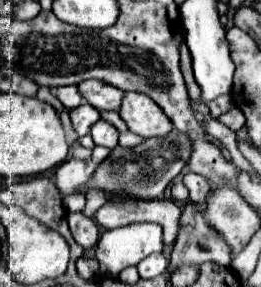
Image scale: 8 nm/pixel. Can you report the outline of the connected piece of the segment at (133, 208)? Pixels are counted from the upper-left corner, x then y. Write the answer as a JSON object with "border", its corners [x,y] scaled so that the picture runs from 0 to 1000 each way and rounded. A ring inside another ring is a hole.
{"border":[[[609,693],[609,700],[464,700],[425,707],[410,700],[364,749],[372,777],[402,798],[441,798],[464,784],[525,777],[525,770],[579,770],[609,777],[625,791],[625,833],[632,854],[663,854],[686,812],[686,763],[693,728],[655,693]]]}

